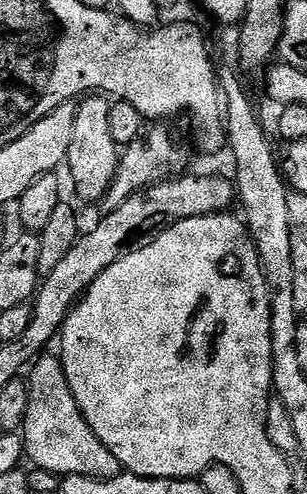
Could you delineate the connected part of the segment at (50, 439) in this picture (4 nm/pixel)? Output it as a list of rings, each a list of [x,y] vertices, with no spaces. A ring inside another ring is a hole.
[[[42,356],[29,371],[30,399],[24,423],[26,458],[34,461],[39,470],[47,470],[59,476],[75,474],[89,478],[114,478],[123,468],[112,452],[92,432],[86,418],[80,412],[72,396],[72,388],[57,357]]]

